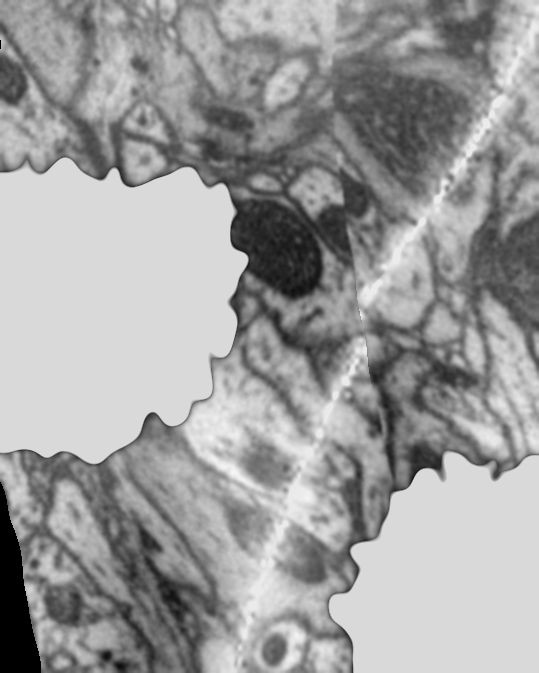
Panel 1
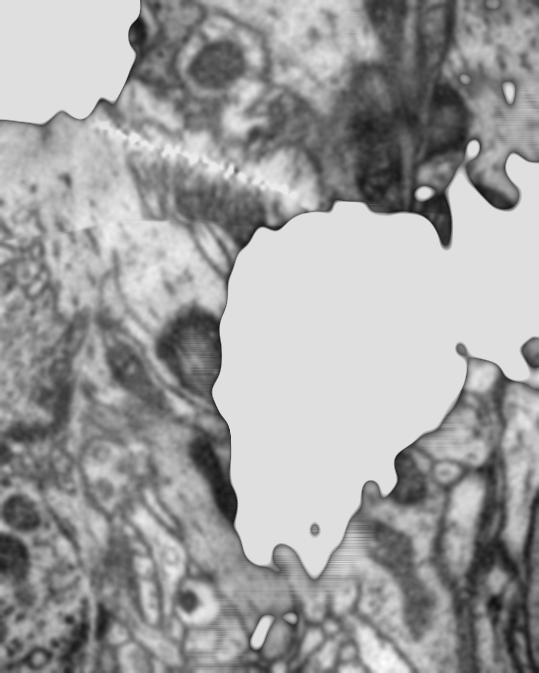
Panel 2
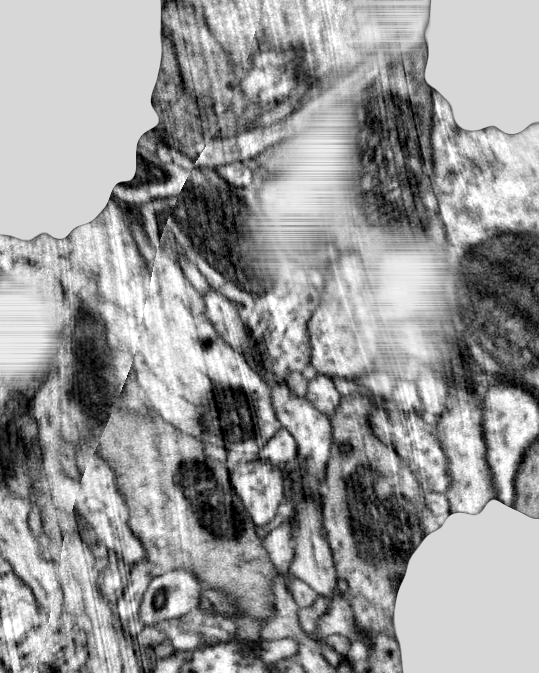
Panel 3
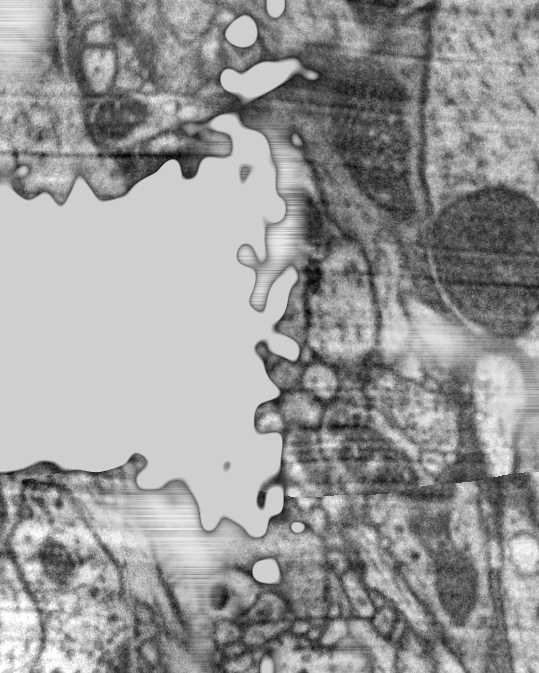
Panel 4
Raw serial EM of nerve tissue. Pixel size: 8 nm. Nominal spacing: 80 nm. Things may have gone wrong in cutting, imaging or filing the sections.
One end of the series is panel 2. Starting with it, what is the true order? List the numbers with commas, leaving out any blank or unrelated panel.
2, 4, 3, 1

